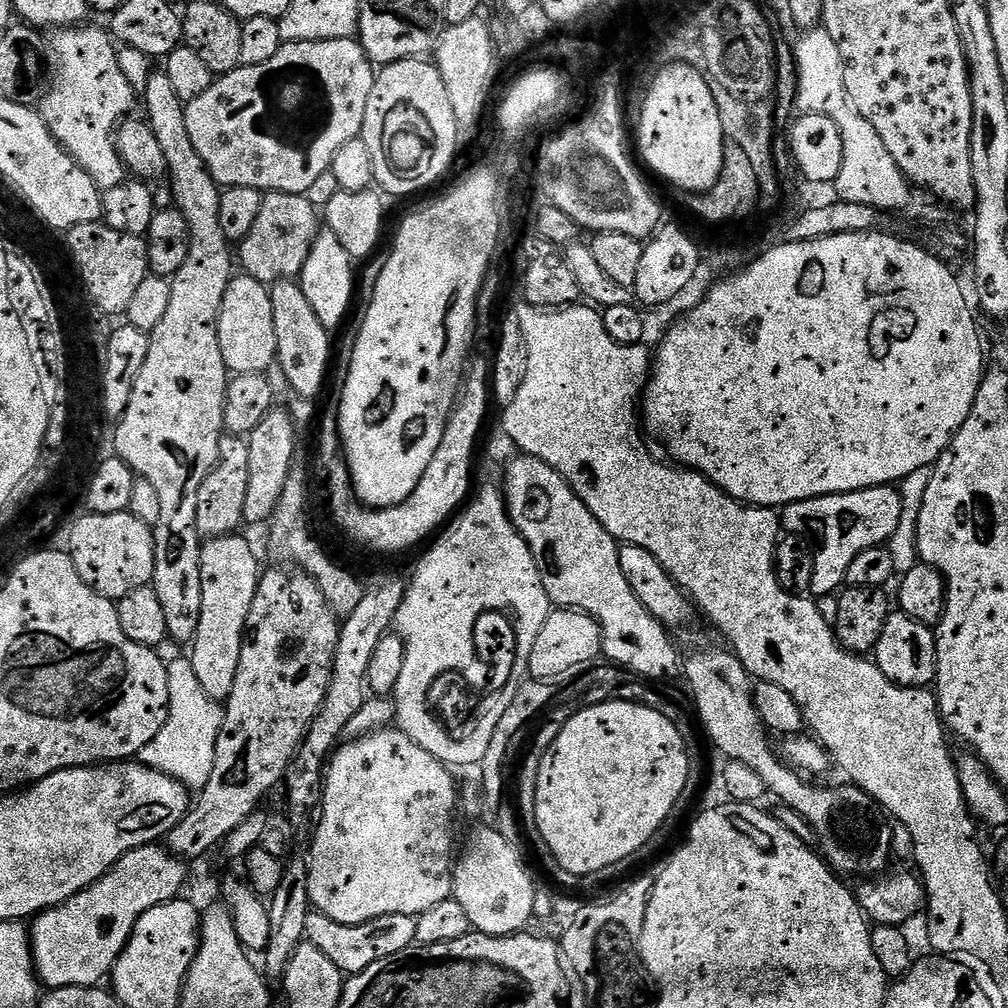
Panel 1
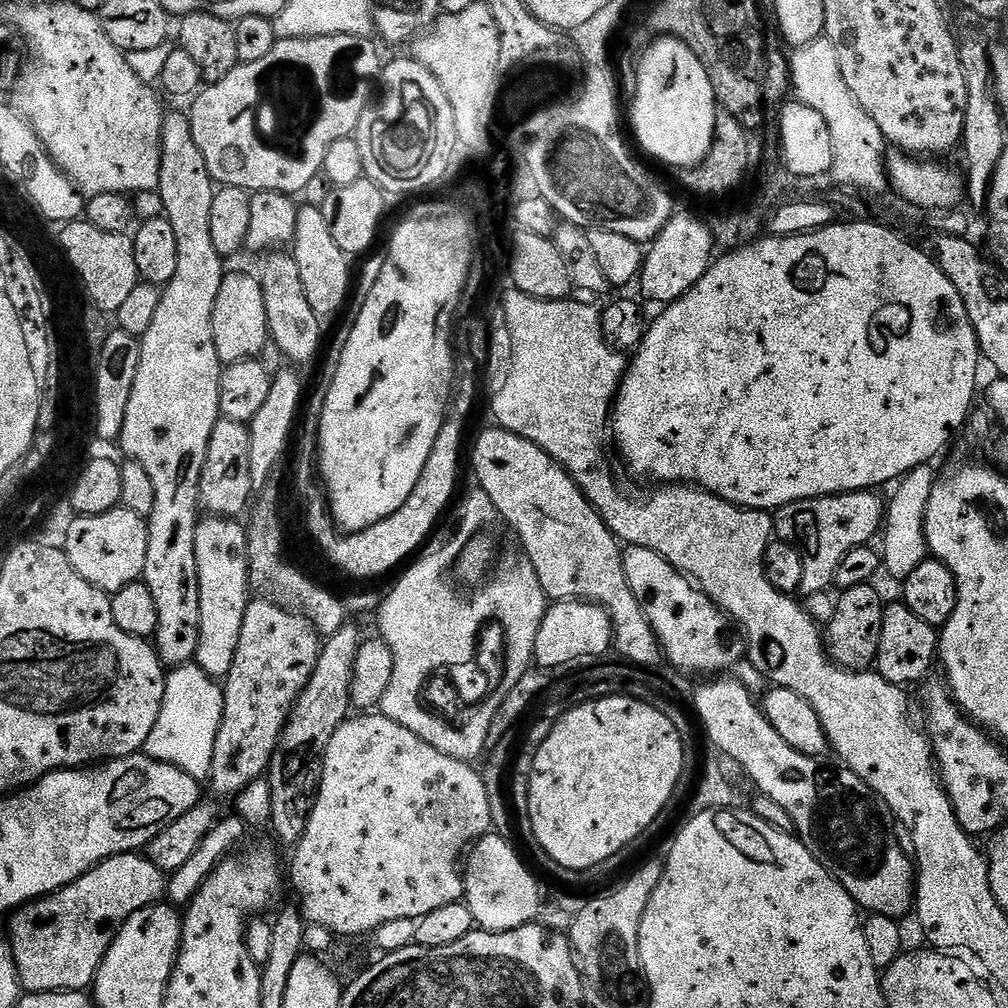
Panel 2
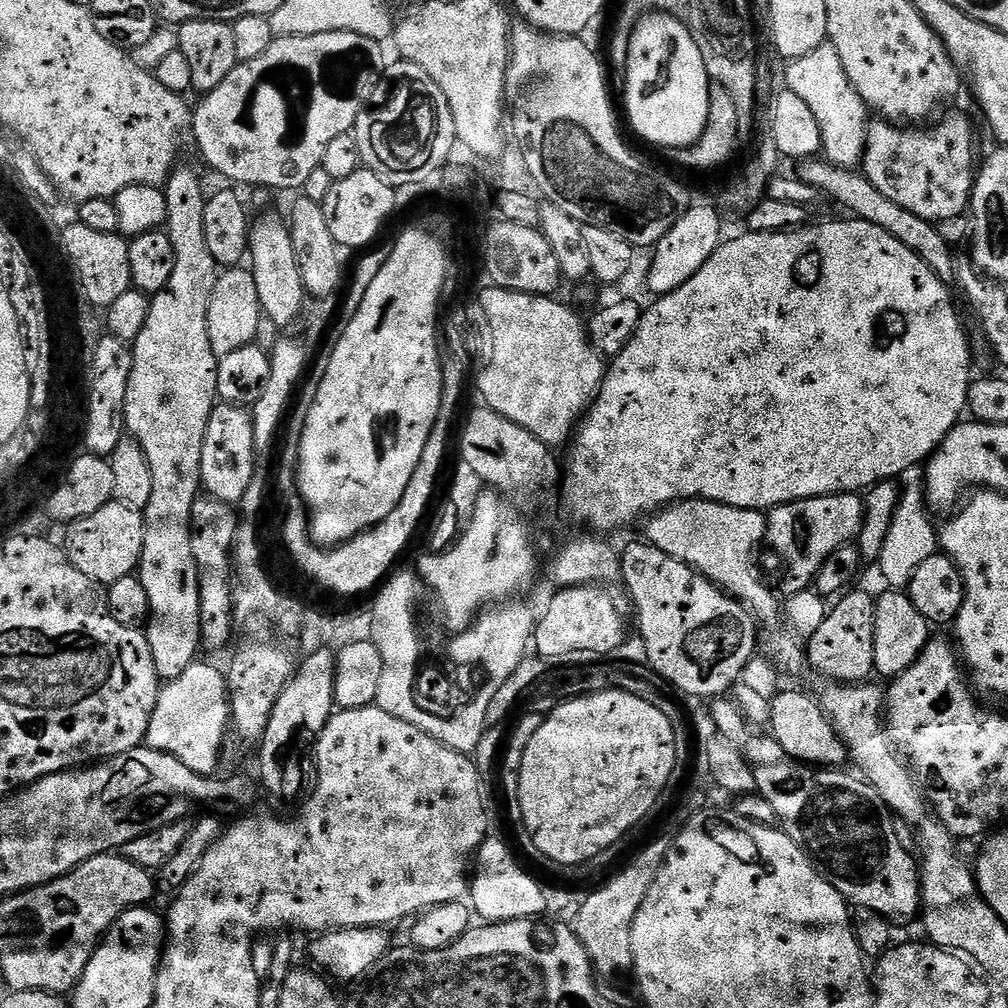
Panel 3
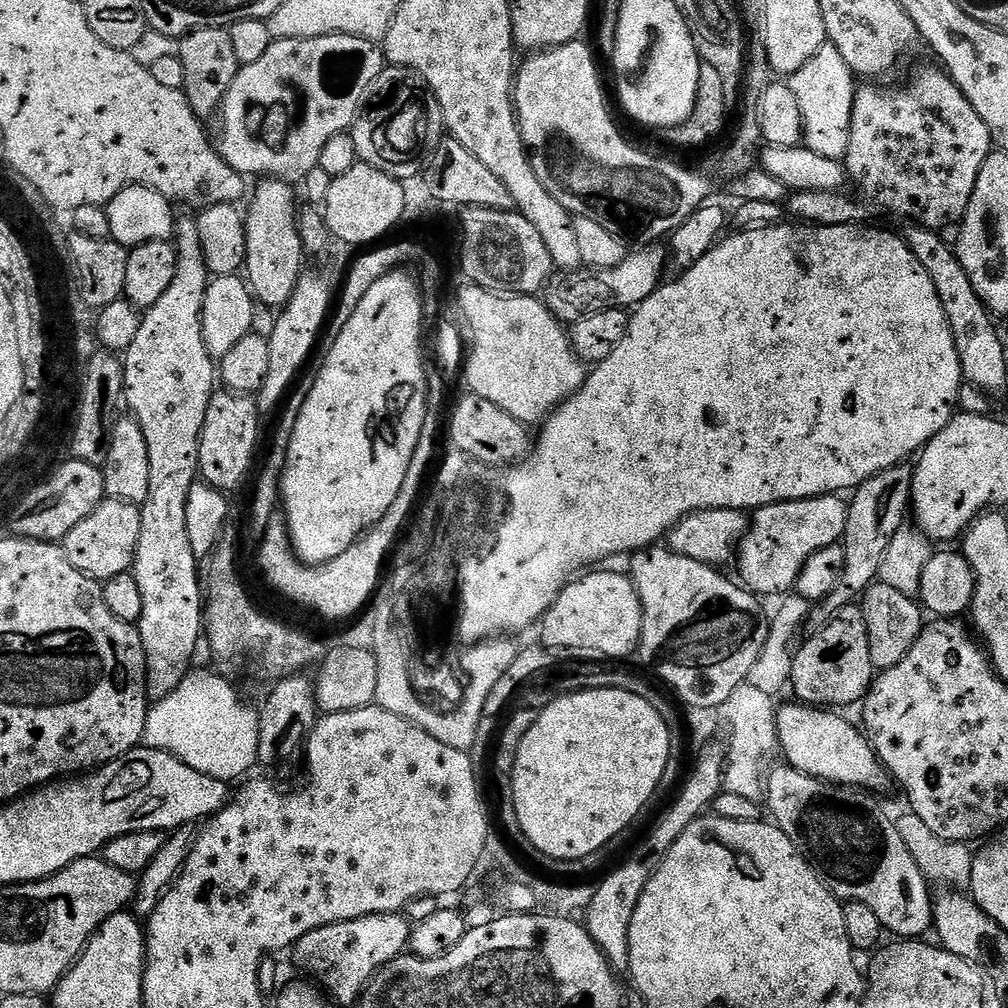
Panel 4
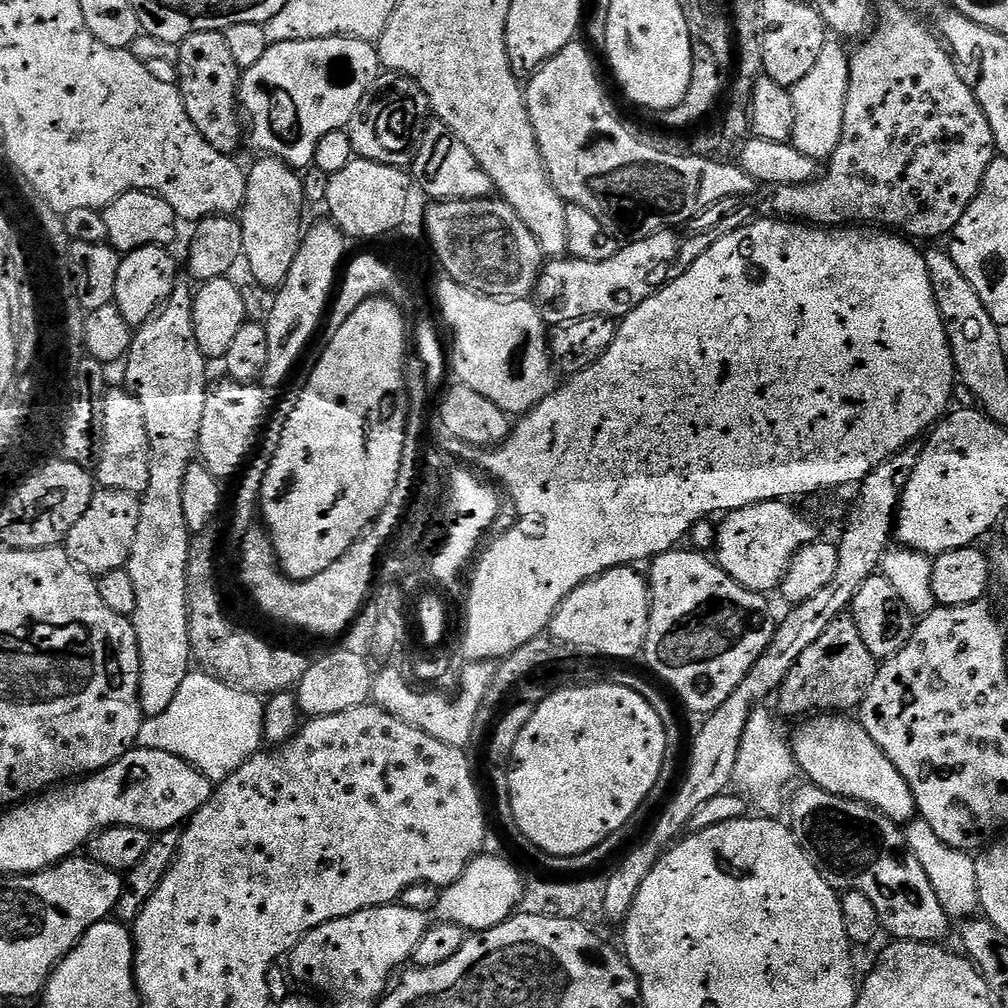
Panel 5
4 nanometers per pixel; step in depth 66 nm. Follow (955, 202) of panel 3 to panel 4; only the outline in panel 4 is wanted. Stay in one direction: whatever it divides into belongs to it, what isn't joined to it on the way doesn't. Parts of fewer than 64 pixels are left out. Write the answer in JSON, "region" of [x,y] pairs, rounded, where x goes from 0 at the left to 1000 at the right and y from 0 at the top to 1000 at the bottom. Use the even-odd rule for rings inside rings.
{"region":[[[917,67],[898,87],[869,87],[868,82],[857,81],[849,88],[847,97],[847,109],[843,121],[843,141],[835,160],[837,168],[841,170],[841,178],[849,187],[866,202],[869,206],[874,206],[877,210],[882,210],[885,214],[890,214],[893,218],[902,218],[902,223],[911,226],[923,226],[926,228],[938,228],[943,224],[951,223],[956,217],[962,196],[966,192],[966,185],[970,181],[970,173],[978,161],[978,157],[986,150],[986,140],[978,121],[970,117],[970,109],[962,105],[958,93],[950,89],[950,85],[944,80],[939,71],[929,67]]]}

